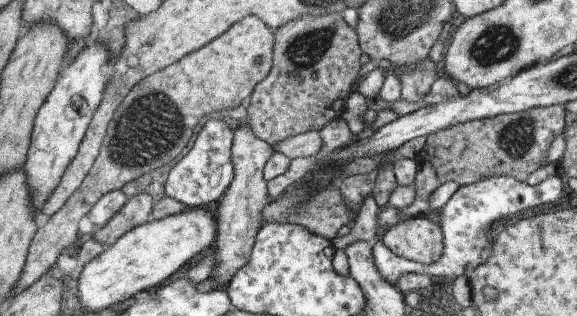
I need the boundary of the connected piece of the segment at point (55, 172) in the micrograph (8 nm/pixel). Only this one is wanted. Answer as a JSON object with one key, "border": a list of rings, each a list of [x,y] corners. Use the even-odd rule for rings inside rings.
{"border":[[[98,42],[87,46],[61,70],[56,84],[36,115],[31,143],[27,152],[24,172],[28,178],[28,188],[32,202],[38,213],[42,213],[44,202],[50,198],[54,188],[60,184],[66,168],[78,154],[84,135],[90,126],[92,116],[104,96],[109,79],[110,50]]]}

